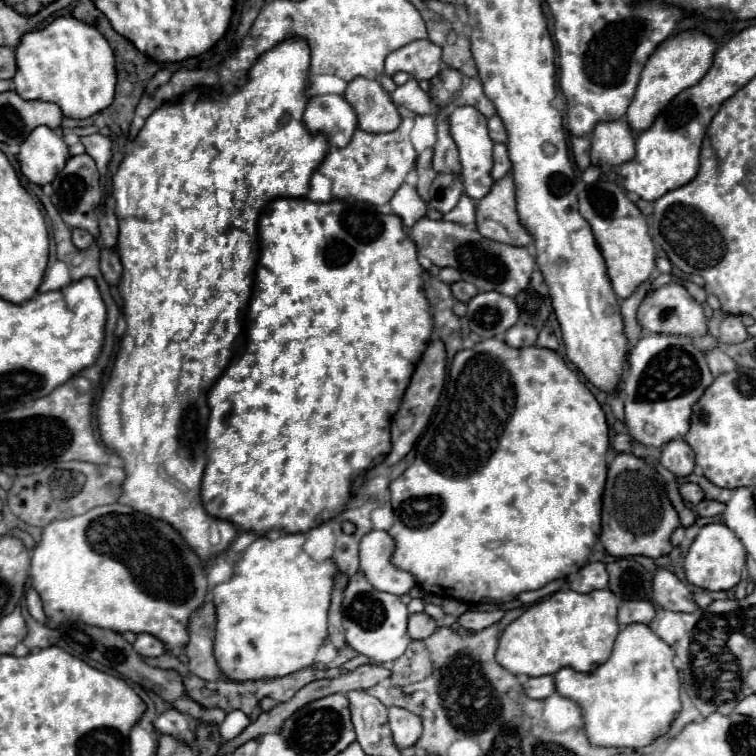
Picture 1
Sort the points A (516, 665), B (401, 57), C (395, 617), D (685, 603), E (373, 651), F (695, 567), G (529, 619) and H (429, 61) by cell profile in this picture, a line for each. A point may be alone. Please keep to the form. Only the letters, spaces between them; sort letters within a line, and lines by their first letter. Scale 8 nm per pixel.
A G
B H
C E
D
F

